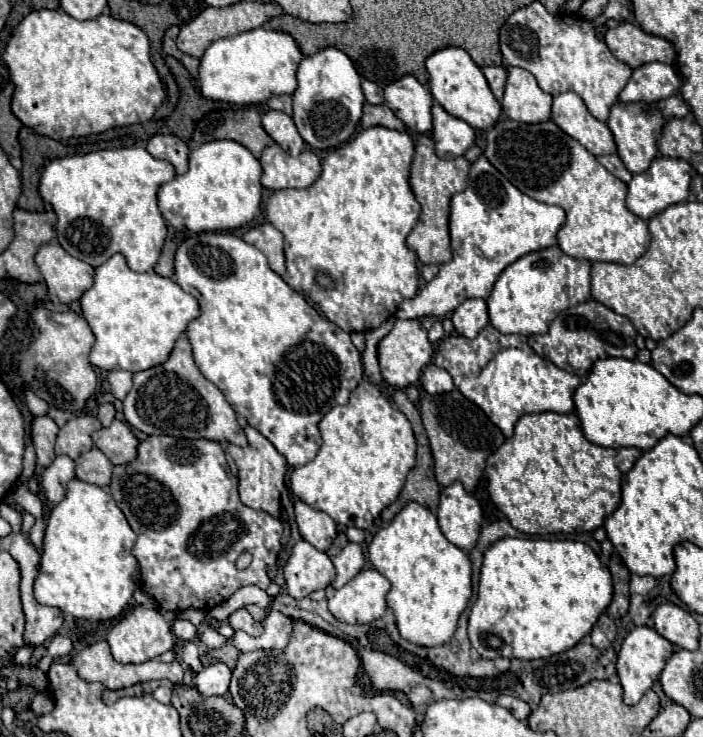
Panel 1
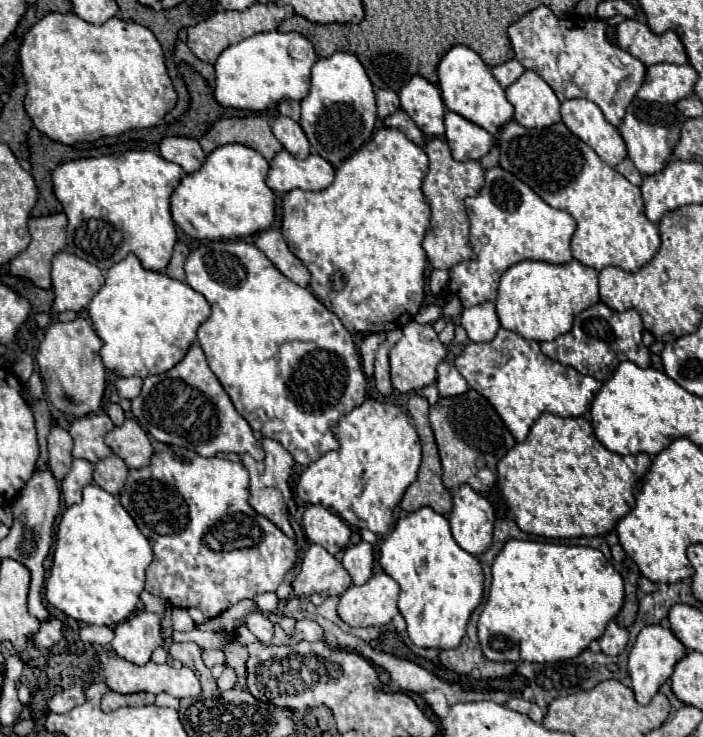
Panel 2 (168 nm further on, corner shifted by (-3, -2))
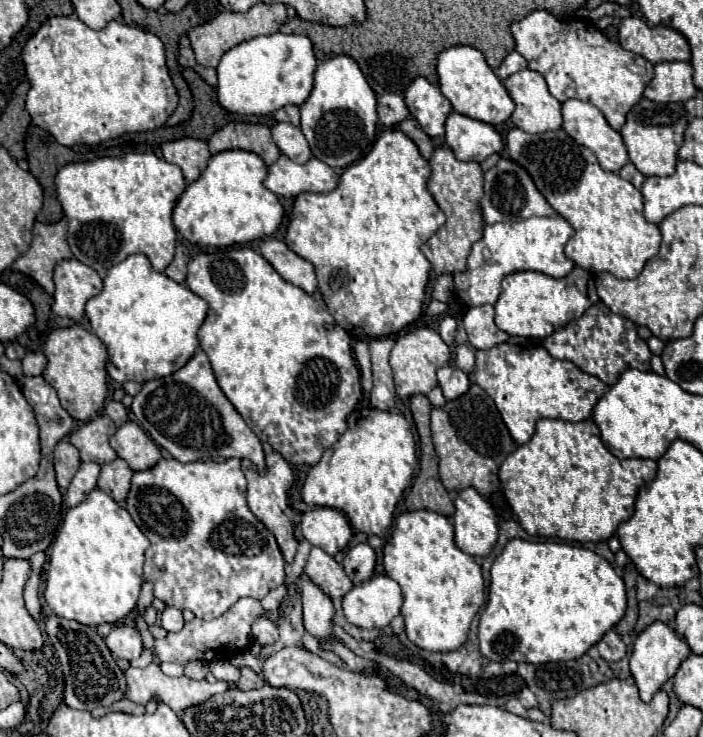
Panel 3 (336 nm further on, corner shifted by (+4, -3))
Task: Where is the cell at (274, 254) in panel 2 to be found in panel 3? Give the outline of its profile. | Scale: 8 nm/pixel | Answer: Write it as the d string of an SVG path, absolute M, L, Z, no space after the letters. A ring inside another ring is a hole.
M267 237L261 241L259 251L285 281L301 287L309 295L317 291L317 279L315 279L313 265L301 259L297 253L293 253L283 241L275 237Z

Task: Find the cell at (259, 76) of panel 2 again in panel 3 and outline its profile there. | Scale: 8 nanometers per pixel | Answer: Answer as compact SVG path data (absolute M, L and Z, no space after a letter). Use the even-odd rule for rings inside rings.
M273 33L265 37L255 37L249 41L243 41L235 47L231 47L227 53L223 53L219 65L217 65L217 99L219 105L231 113L239 115L267 115L273 113L285 105L301 105L311 89L313 89L313 69L317 61L313 55L313 45L309 37L305 35L285 35L285 33Z

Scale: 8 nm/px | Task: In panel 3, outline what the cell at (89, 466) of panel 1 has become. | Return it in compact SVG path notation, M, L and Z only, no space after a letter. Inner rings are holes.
M115 459L101 465L101 475L97 479L97 487L105 491L109 497L113 497L117 503L123 503L129 491L133 471L123 459Z

